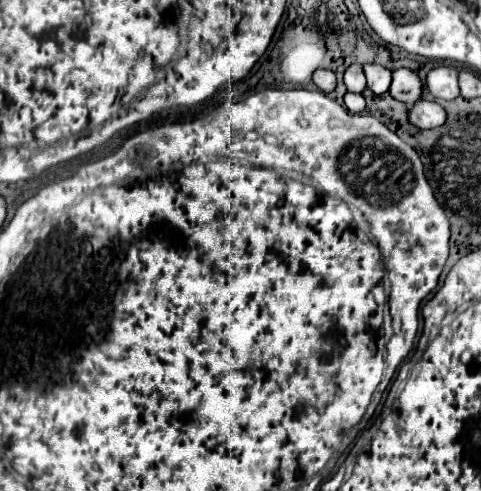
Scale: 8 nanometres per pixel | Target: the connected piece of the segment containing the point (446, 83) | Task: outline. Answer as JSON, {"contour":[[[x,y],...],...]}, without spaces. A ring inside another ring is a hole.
{"contour":[[[434,67],[426,75],[426,89],[440,99],[456,99],[460,95],[458,89],[458,71],[454,67]]]}

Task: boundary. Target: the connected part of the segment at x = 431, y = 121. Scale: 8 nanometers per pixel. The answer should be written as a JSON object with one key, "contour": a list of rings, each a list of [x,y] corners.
{"contour":[[[416,101],[416,105],[412,105],[408,109],[408,121],[412,125],[416,125],[418,129],[436,129],[440,125],[444,125],[446,121],[446,111],[436,103],[436,101]]]}

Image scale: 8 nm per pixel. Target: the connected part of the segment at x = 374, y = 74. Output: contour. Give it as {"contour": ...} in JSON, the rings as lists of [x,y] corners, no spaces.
{"contour":[[[368,63],[368,65],[364,65],[364,73],[366,73],[368,89],[372,89],[376,95],[382,95],[388,91],[390,81],[392,81],[390,69],[376,65],[376,63]]]}

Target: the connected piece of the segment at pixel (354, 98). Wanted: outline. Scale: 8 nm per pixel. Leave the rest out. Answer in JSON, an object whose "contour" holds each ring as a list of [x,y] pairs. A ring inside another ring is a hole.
{"contour":[[[348,91],[348,93],[344,95],[344,105],[346,105],[346,109],[352,111],[352,113],[360,113],[360,111],[366,107],[364,97],[362,97],[360,93],[352,93],[352,91]]]}

